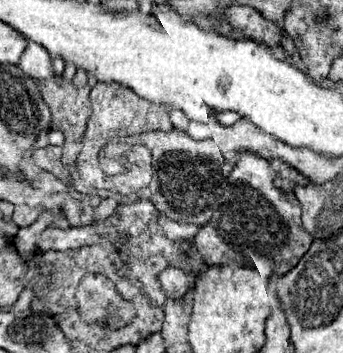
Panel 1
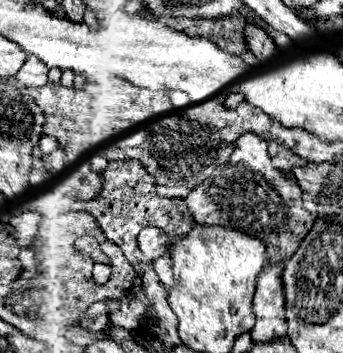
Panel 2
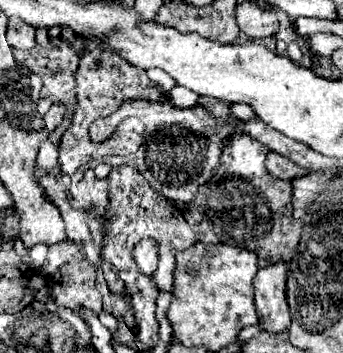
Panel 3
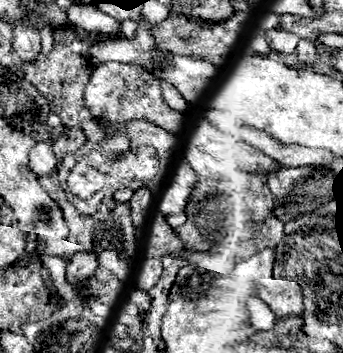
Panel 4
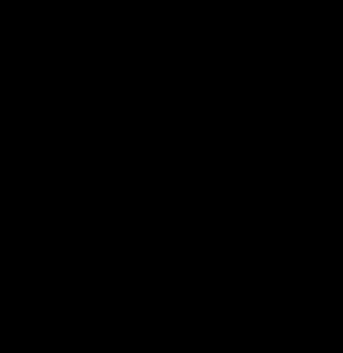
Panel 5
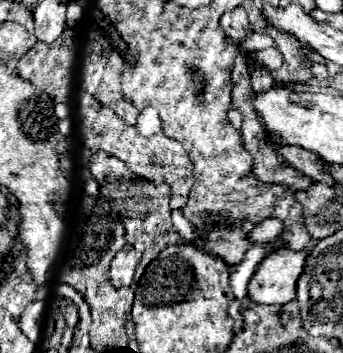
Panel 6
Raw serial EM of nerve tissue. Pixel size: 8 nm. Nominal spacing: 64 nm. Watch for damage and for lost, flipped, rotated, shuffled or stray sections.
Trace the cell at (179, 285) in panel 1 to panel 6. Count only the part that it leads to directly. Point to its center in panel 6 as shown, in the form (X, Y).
(123, 268)

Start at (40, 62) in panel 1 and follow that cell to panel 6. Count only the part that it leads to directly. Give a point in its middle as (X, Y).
(51, 16)

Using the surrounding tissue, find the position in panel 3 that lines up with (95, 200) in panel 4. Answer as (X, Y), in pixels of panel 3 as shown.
(79, 172)

